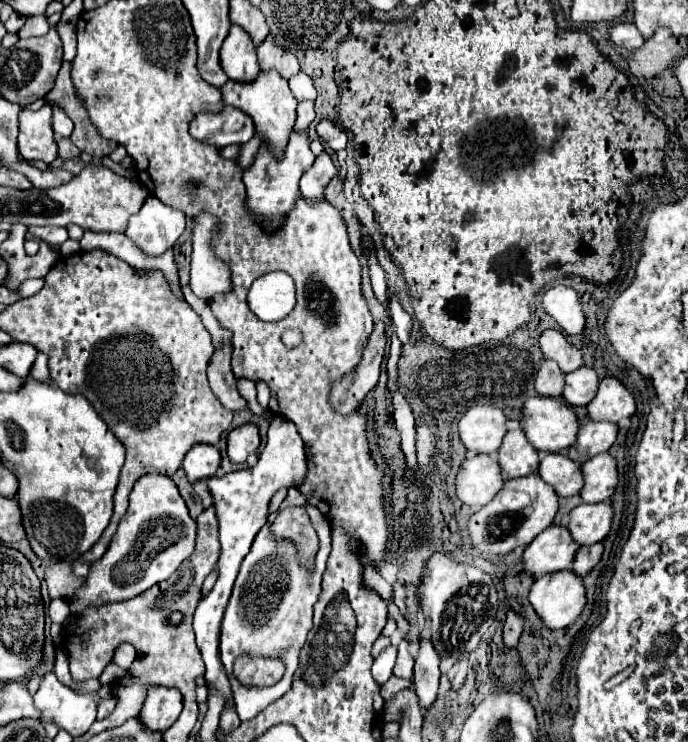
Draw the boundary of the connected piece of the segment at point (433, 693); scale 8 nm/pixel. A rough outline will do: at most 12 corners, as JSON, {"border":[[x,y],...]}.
{"border":[[421,641],[415,693],[423,711],[439,691],[439,657]]}

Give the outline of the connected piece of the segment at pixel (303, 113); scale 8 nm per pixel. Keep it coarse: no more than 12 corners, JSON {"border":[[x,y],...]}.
{"border":[[303,101],[297,105],[297,133],[307,133],[315,119],[313,103]]}

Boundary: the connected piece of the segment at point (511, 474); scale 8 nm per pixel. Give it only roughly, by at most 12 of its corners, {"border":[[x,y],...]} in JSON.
{"border":[[521,429],[509,431],[499,447],[507,479],[537,471],[539,453]]}

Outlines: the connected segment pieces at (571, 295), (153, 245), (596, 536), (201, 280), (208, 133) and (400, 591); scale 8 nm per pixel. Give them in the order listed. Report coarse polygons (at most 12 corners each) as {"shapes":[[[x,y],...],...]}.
{"shapes":[[[551,287],[541,305],[567,335],[583,331],[577,293]],[[150,195],[125,235],[159,257],[183,233],[186,215]],[[611,501],[583,503],[567,529],[579,547],[603,541],[613,517]],[[193,219],[191,289],[229,291],[229,269],[211,251],[215,219]],[[239,109],[199,113],[193,139],[217,149],[253,137],[251,119]],[[396,582],[393,585],[394,603],[402,616],[406,615],[405,588]]]}

